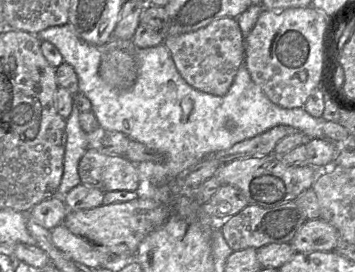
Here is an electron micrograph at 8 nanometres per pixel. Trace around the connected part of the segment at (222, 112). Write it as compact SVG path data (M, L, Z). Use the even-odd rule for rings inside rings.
M70 23L46 28L36 36L41 42L52 43L59 50L64 62L74 68L78 77L78 92L90 100L92 111L102 128L122 132L130 140L138 141L163 154L164 160L159 163L144 161L136 164L142 183L141 195L148 195L152 186L176 187L174 180L205 156L226 150L277 125L294 127L306 138L325 139L322 118L312 117L303 107L287 109L272 103L251 79L244 63L239 67L227 93L216 96L190 86L177 70L171 53L163 43L154 47L139 48L132 39L111 37L103 45L93 45L82 40Z

